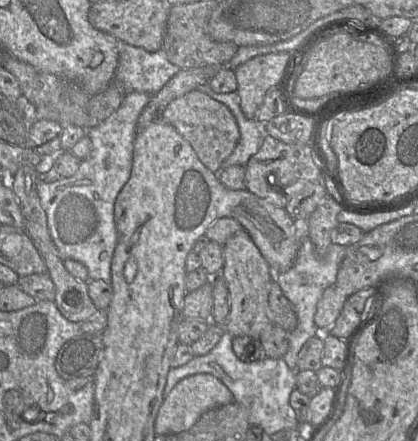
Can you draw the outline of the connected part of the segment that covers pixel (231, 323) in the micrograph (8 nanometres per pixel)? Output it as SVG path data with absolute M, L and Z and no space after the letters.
M244 229L230 236L222 248L224 263L221 273L230 296L230 312L226 321L226 330L233 337L250 336L258 339L267 327L274 325L268 308L268 295L272 281L276 281L277 273L272 271Z

